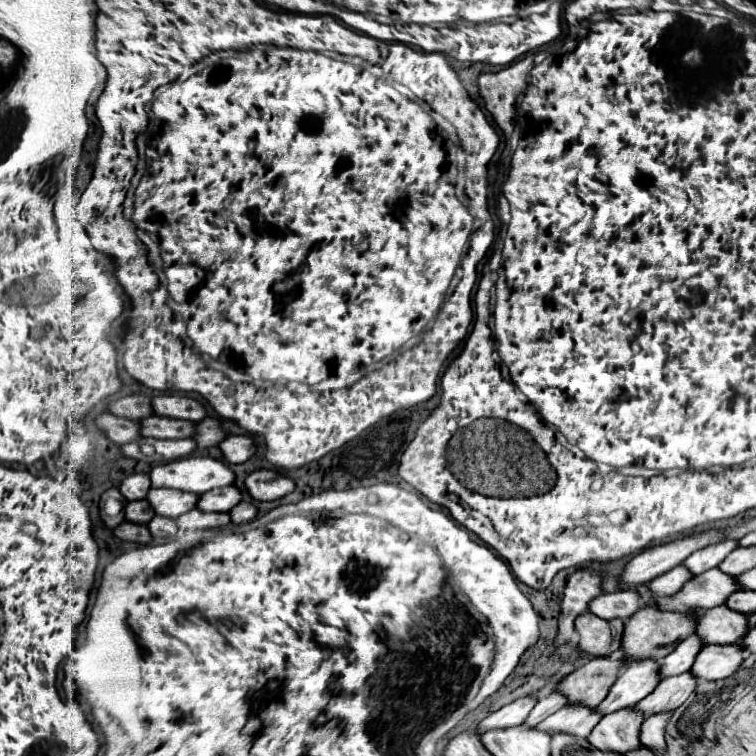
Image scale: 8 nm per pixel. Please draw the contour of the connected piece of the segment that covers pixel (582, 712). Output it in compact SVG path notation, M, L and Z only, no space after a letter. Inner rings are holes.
M566 705L542 723L536 725L540 731L548 733L568 733L576 739L586 739L592 731L592 727L602 719L602 715L596 715L594 709L584 705Z

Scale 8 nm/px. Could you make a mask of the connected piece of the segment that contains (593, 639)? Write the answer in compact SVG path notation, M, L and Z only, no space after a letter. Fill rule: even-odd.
M582 613L576 619L576 631L580 635L580 649L592 657L608 657L622 645L624 623L622 619L604 621L592 613Z

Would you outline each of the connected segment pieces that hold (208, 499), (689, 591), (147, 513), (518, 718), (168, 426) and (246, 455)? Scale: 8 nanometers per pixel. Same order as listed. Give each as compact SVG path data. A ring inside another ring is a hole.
M234 485L220 487L214 491L206 491L206 495L200 495L198 509L202 509L202 511L230 511L230 507L240 503L240 499L242 499L242 495Z
M720 569L704 571L684 583L684 587L670 597L654 597L654 605L662 611L690 611L690 609L710 609L722 605L730 593L738 591L732 577Z
M146 499L142 501L130 501L124 505L124 515L132 523L148 523L154 517L154 509Z
M530 695L522 697L522 699L516 699L510 705L504 705L502 709L494 711L492 715L488 715L484 721L480 721L478 727L476 727L476 733L482 735L482 733L492 731L492 729L516 727L516 725L520 725L528 717L528 713L530 713L530 709L534 705L536 705L536 699L530 697Z
M150 415L150 419L140 421L142 437L156 437L156 439L184 439L194 435L194 423L170 417Z
M228 435L220 443L220 451L228 463L244 463L254 455L256 445L248 435Z

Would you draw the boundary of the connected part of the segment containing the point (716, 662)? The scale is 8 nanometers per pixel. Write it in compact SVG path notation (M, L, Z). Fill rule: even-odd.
M706 645L696 655L690 671L698 679L718 681L734 675L742 659L744 657L740 645Z

